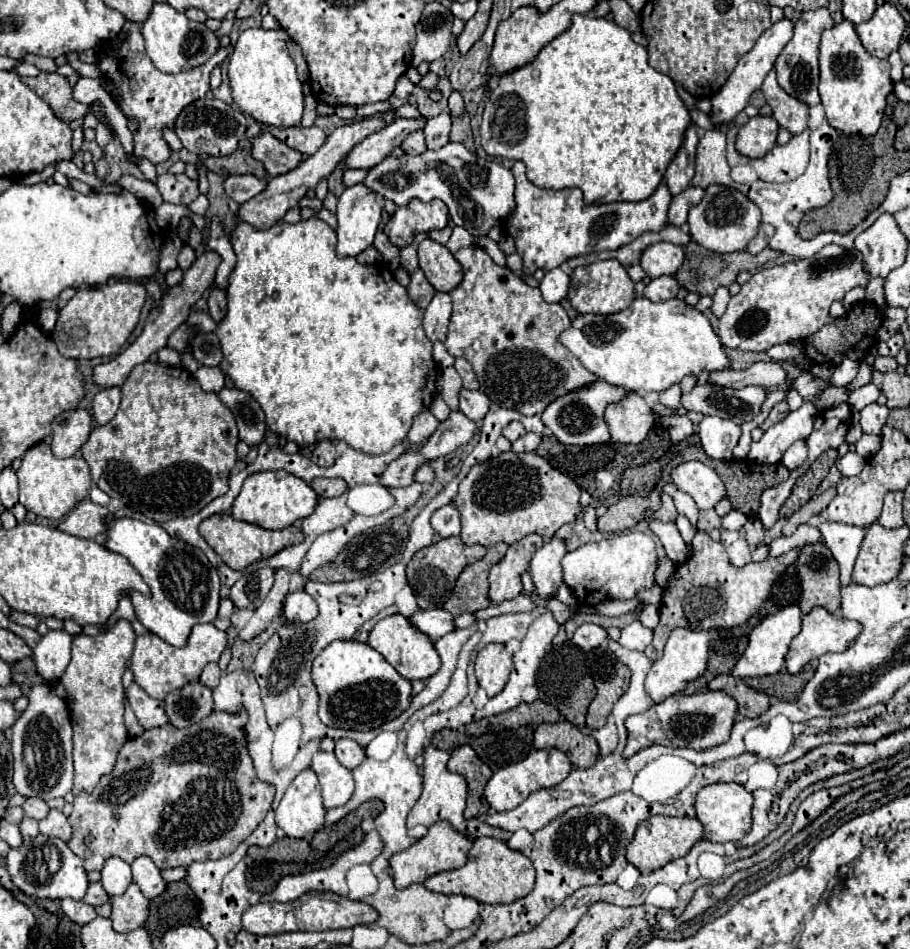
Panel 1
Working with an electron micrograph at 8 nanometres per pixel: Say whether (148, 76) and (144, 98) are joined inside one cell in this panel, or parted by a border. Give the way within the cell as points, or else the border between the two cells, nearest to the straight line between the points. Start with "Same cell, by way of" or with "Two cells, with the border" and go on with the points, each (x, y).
Same cell, by way of (149, 87)

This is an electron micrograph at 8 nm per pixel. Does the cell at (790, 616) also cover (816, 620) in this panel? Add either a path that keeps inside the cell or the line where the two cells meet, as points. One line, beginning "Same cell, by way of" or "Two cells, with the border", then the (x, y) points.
Two cells, with the border (784, 668), (783, 665), (785, 662), (785, 657), (788, 653), (790, 644), (792, 643), (792, 640), (800, 633), (801, 619), (803, 615)

